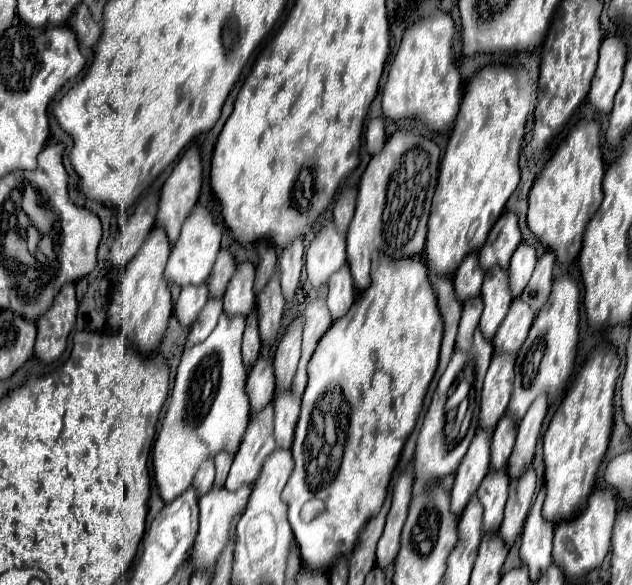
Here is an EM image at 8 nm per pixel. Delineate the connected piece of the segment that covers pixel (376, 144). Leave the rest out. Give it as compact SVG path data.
M370 119L370 121L366 123L366 133L364 133L364 137L366 137L366 151L368 151L370 155L378 153L378 151L384 147L384 143L386 143L384 123L382 123L380 119Z

